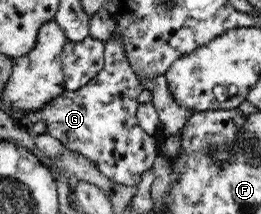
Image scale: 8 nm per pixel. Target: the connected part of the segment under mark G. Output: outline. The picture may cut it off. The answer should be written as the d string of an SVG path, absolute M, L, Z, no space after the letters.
M115 33L109 41L104 41L104 45L104 67L88 84L73 91L65 89L39 109L35 111L29 109L24 116L30 123L43 123L46 135L56 137L66 149L89 159L105 177L127 187L136 187L143 173L153 167L159 154L160 142L157 141L157 137L148 134L139 125L137 97L141 95L143 89L137 74L129 64L124 36Z

